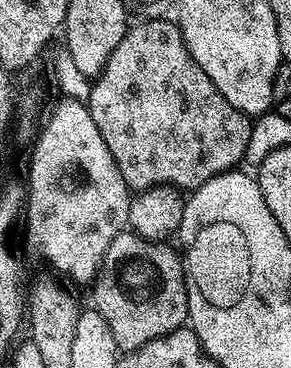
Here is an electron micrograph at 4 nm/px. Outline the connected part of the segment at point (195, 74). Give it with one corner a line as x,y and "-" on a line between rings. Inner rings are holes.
159,18
145,24
133,23
93,84
96,85
86,97
88,109
129,189
171,184
180,190
195,190
210,182
210,178
233,171
243,161
252,120
245,112
234,110
234,106
222,98
218,86
206,78
202,66
188,53
179,23

